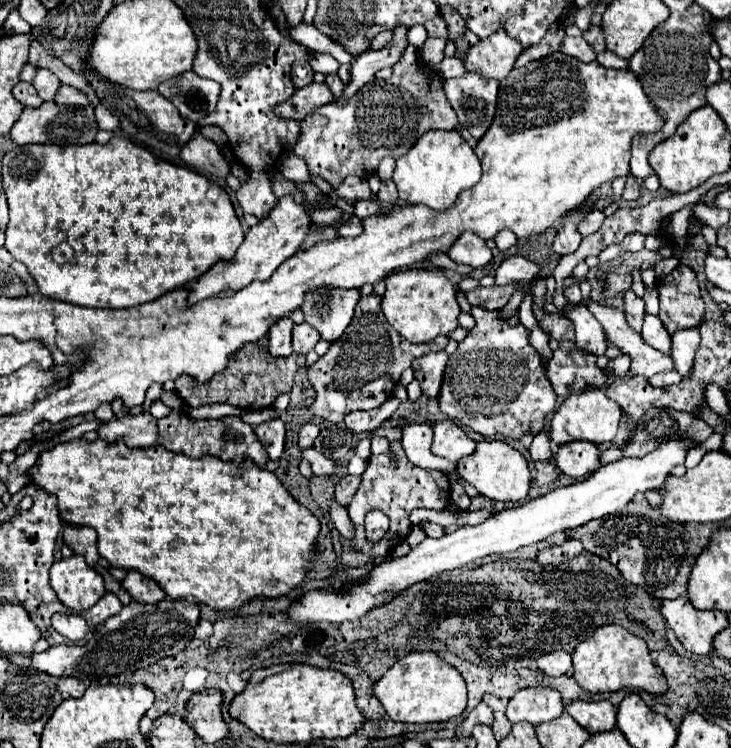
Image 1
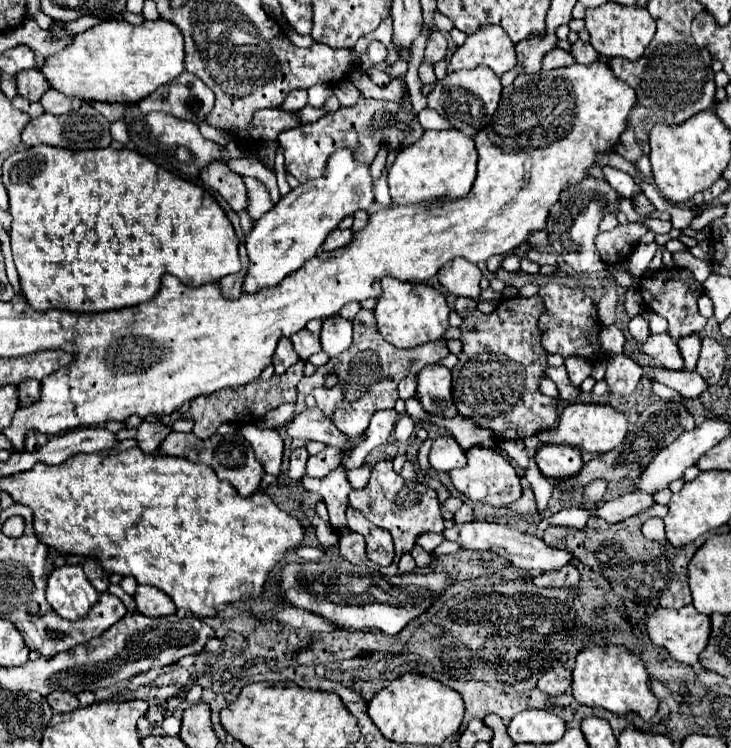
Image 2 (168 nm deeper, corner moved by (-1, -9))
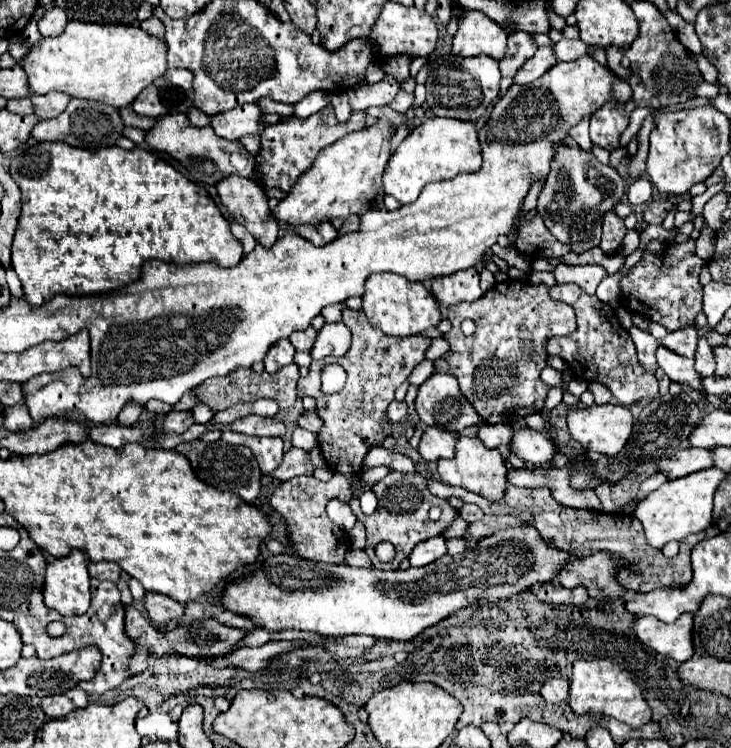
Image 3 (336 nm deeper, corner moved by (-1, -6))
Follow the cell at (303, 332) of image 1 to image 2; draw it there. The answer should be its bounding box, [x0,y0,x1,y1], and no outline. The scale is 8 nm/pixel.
[291,330,321,360]

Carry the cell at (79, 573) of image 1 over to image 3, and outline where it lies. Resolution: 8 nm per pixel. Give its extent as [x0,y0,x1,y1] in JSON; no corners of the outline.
[43,549,89,617]

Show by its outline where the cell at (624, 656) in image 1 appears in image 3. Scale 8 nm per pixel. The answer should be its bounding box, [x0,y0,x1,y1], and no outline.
[569,659,651,729]

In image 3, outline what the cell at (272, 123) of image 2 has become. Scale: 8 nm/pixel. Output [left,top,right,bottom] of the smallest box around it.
[209,103,263,139]

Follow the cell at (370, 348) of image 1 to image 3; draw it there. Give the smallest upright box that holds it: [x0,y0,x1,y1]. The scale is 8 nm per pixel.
[297,309,431,497]

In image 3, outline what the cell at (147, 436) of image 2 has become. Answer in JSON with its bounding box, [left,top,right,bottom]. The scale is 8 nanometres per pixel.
[163,411,195,433]

